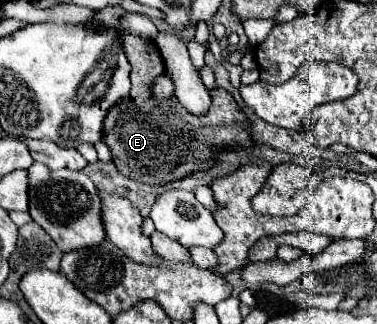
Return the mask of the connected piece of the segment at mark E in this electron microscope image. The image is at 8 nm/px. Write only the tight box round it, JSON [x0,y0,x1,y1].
[101,31,253,185]

